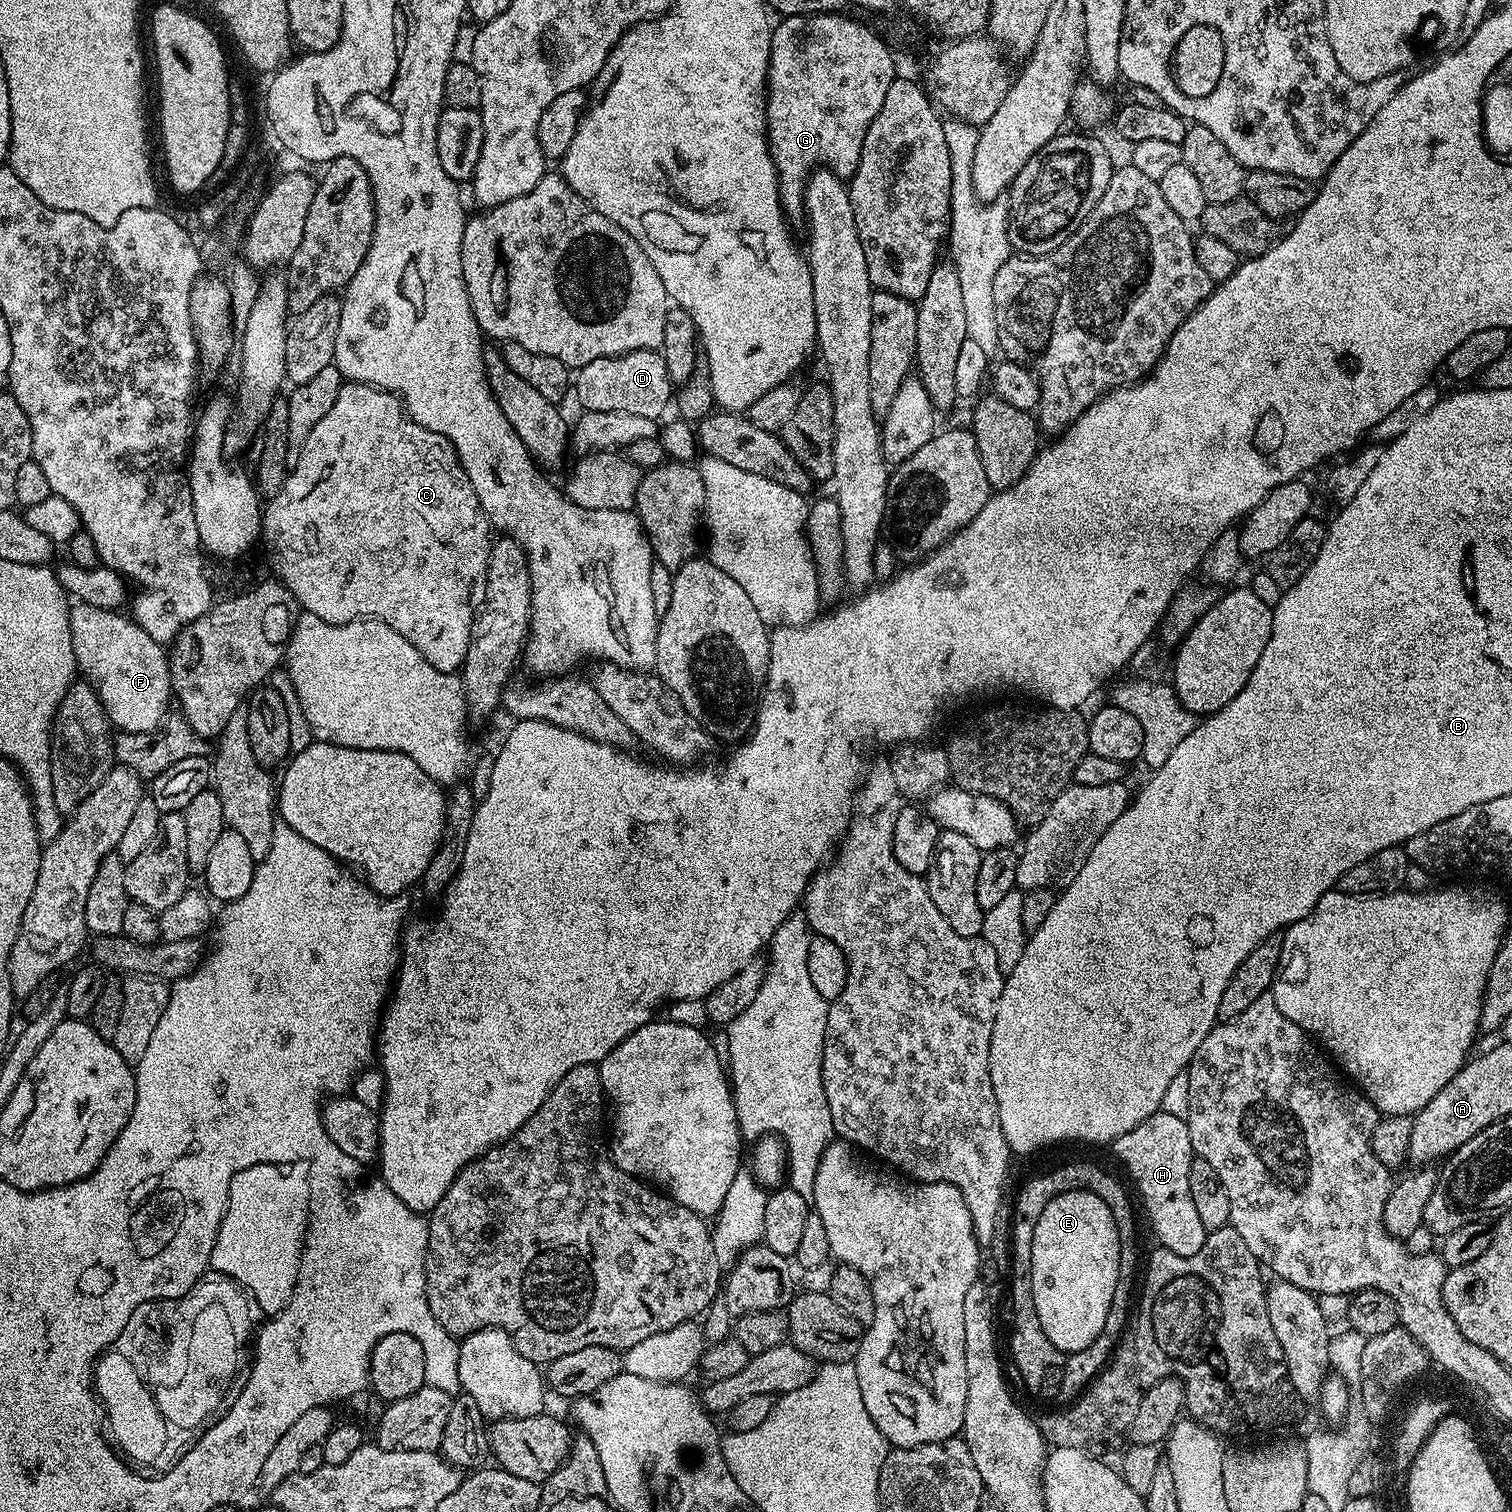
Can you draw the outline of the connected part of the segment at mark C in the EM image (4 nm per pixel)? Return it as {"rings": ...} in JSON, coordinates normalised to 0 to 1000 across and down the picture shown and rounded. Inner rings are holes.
{"rings":[[[235,253],[226,253],[221,267],[213,276],[203,284],[201,294],[198,296],[198,302],[195,302],[188,320],[182,328],[177,331],[173,339],[173,360],[177,362],[177,368],[180,370],[182,383],[190,390],[190,394],[196,397],[200,404],[213,409],[216,413],[230,413],[236,409],[237,406],[253,411],[255,414],[263,417],[284,440],[293,444],[302,444],[306,442],[308,430],[311,427],[312,412],[320,398],[321,393],[321,380],[323,370],[325,366],[326,355],[323,355],[324,347],[317,336],[317,330],[315,329],[313,321],[311,321],[311,316],[306,311],[304,304],[299,297],[299,293],[292,287],[284,284],[282,282],[275,280],[270,277],[267,268],[259,259],[253,259],[245,254]]]}

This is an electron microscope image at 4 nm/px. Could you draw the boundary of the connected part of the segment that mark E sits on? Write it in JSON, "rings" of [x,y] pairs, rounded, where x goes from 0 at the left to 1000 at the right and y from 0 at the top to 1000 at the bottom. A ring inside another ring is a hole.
{"rings":[[[710,787],[700,789],[689,800],[684,811],[683,822],[683,855],[684,866],[687,866],[687,874],[692,880],[692,885],[702,896],[718,893],[729,882],[734,864],[737,861],[738,849],[741,847],[741,817],[737,808],[737,803],[729,792],[724,787]]]}

